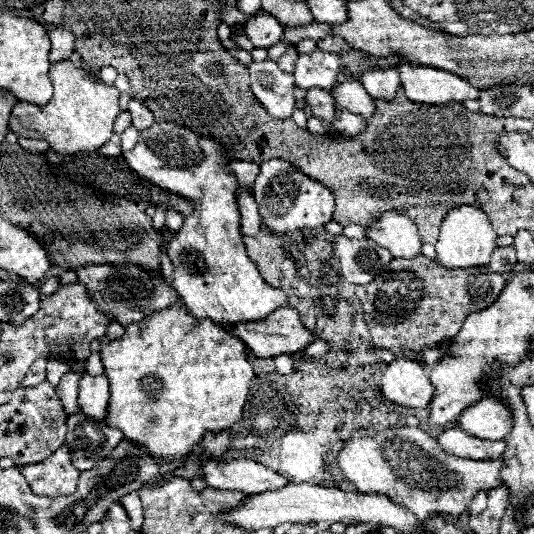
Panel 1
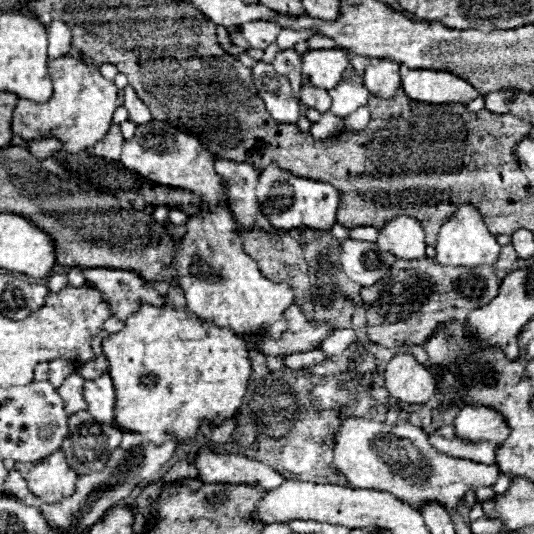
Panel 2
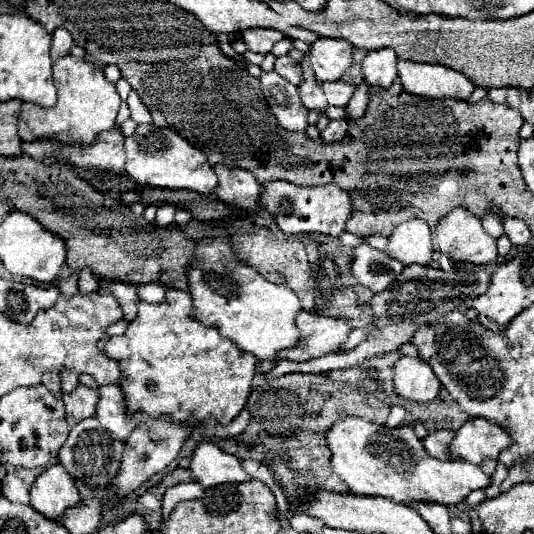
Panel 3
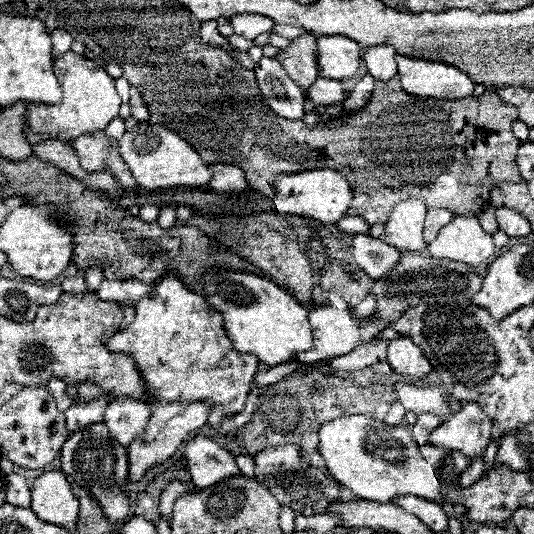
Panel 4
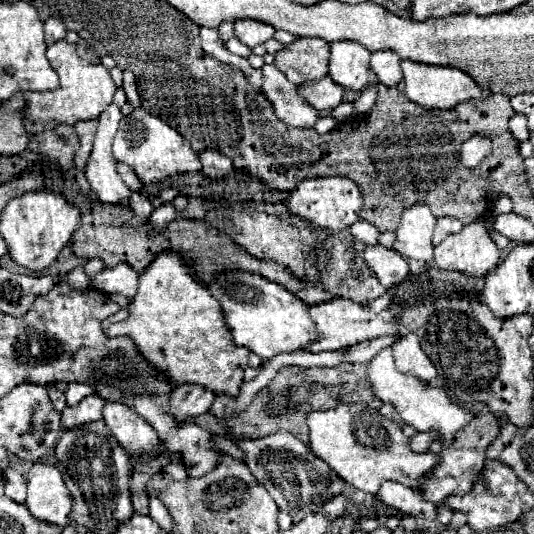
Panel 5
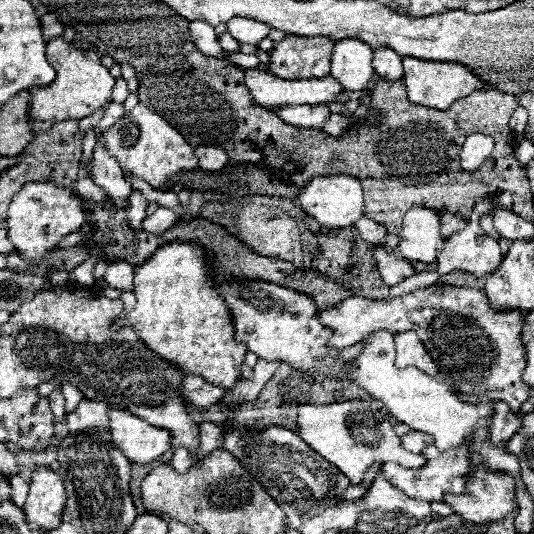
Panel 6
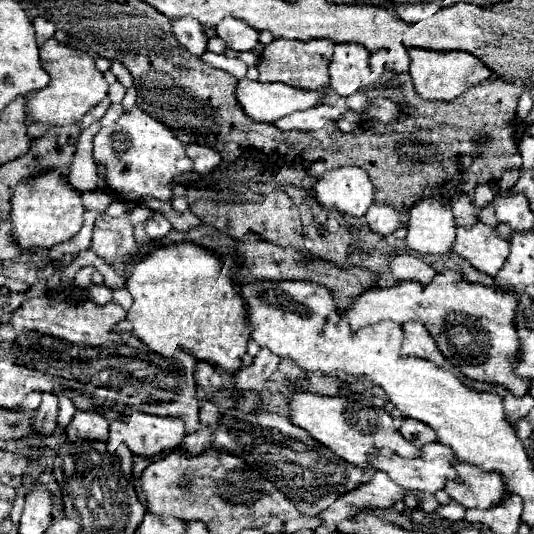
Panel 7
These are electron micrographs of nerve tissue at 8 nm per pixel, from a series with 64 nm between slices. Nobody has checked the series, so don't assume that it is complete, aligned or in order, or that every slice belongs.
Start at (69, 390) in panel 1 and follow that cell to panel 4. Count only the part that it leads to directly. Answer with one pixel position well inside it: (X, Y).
(79, 417)

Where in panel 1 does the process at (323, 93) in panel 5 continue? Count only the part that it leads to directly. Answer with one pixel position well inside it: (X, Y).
(351, 96)

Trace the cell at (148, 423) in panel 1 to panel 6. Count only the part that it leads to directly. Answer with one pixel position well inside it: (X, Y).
(179, 313)

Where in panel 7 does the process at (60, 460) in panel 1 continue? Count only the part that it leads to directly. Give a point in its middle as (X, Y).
(37, 519)

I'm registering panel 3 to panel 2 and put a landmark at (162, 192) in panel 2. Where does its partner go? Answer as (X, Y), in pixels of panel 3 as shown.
(166, 198)

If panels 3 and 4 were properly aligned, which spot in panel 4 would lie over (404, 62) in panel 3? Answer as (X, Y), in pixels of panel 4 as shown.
(403, 60)

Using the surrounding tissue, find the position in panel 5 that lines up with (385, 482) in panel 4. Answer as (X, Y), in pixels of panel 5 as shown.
(380, 474)

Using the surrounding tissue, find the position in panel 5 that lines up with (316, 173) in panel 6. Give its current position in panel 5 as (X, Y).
(316, 173)

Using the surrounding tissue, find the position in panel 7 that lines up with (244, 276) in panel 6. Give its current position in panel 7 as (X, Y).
(249, 270)

